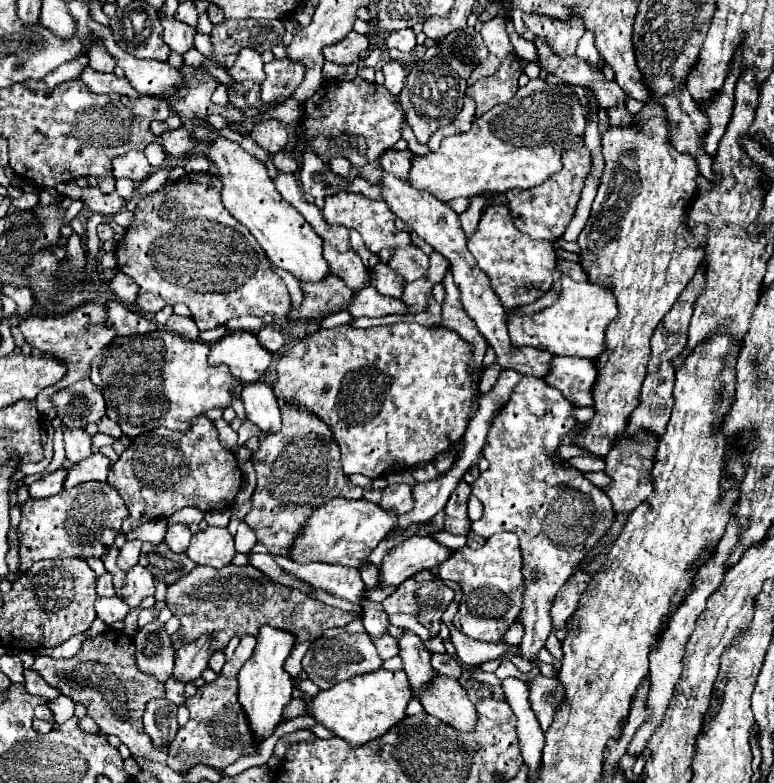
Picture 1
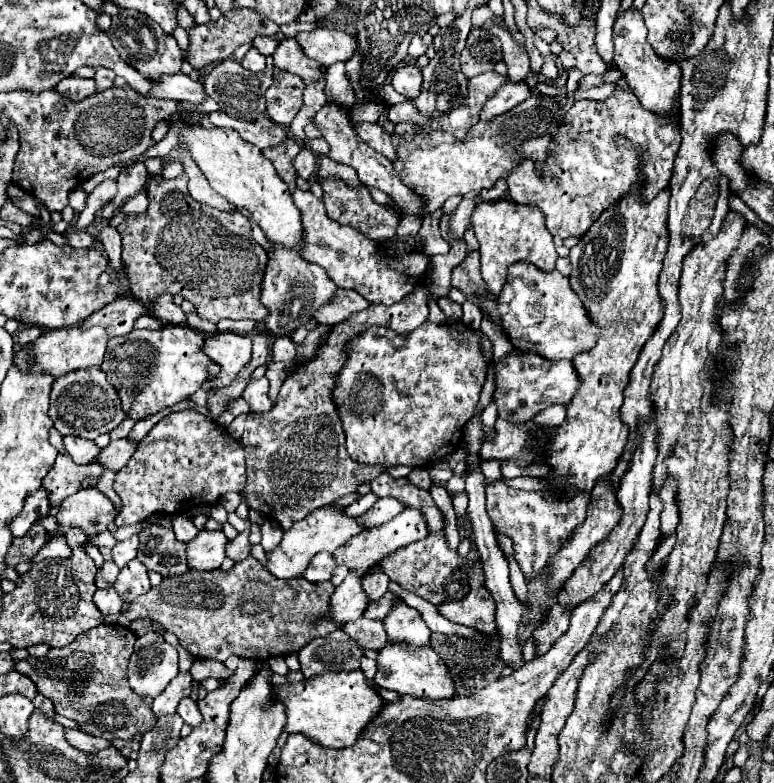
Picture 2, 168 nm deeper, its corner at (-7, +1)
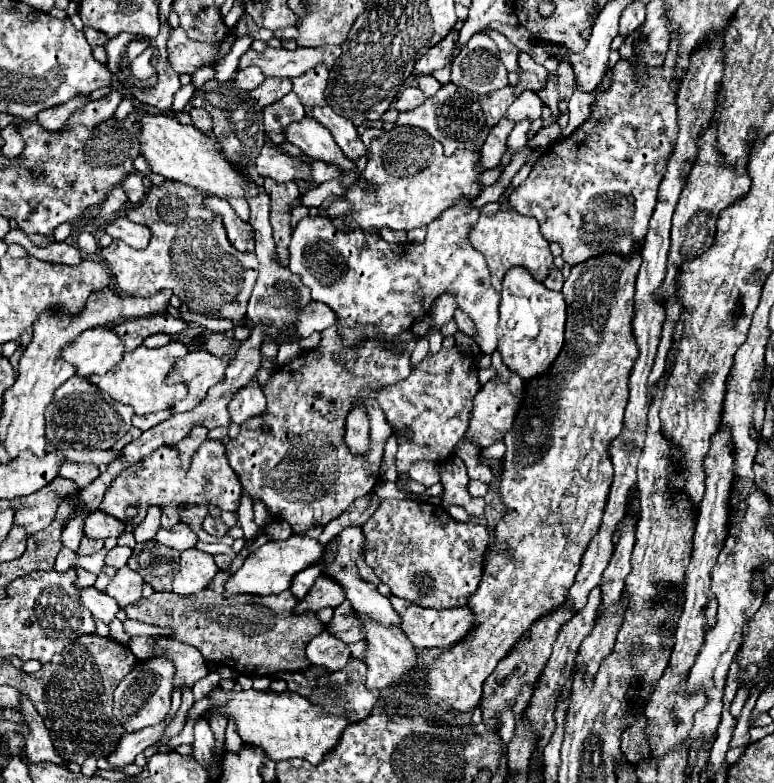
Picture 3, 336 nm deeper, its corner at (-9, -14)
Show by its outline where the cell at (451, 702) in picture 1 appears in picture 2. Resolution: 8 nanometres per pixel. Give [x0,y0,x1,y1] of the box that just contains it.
[374,643,456,701]

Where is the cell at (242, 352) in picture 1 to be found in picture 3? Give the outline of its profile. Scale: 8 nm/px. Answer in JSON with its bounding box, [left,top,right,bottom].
[166,352,230,414]

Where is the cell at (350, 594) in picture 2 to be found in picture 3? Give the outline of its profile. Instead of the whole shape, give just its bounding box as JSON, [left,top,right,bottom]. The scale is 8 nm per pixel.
[306,632,350,672]

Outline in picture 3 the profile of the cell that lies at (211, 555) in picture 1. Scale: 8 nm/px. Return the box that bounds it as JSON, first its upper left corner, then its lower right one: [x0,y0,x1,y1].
[172,548,218,596]

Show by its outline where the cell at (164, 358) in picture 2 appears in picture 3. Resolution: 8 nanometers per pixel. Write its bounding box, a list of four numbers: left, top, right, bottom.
[102,342,188,414]

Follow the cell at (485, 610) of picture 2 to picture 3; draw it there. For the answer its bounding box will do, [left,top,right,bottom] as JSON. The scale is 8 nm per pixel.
[388,596,472,648]

